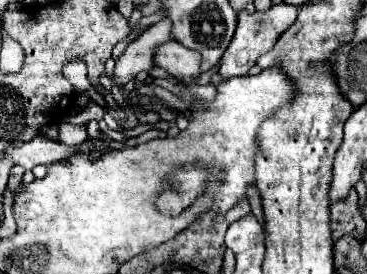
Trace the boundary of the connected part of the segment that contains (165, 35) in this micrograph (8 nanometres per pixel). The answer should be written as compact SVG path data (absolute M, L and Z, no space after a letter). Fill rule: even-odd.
M163 18L157 24L151 24L137 40L133 40L125 48L125 52L117 58L117 64L115 64L117 84L121 82L125 84L139 72L155 68L155 48L173 40L171 30L173 30L171 20Z

